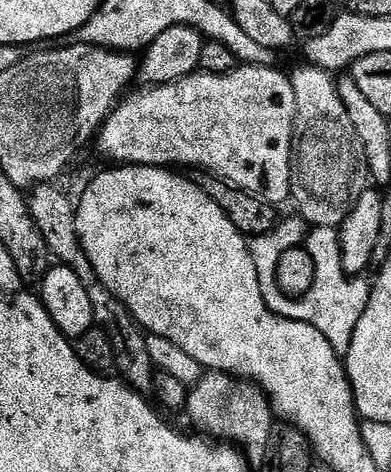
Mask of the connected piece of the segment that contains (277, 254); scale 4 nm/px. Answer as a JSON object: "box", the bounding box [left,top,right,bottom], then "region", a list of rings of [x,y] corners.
{"box":[248,216,370,356],"region":[[[299,216],[281,219],[274,230],[269,233],[253,235],[248,241],[250,254],[258,273],[259,287],[266,306],[282,318],[298,320],[318,328],[326,340],[341,356],[347,355],[350,344],[354,340],[354,330],[358,328],[358,320],[362,320],[362,312],[366,312],[366,304],[370,293],[370,282],[367,277],[353,276],[342,268],[342,252],[340,251],[340,231],[334,226],[317,226],[311,231],[306,248],[310,256],[314,256],[314,288],[305,298],[287,298],[278,287],[277,270],[282,255],[303,243],[306,221]]]}

